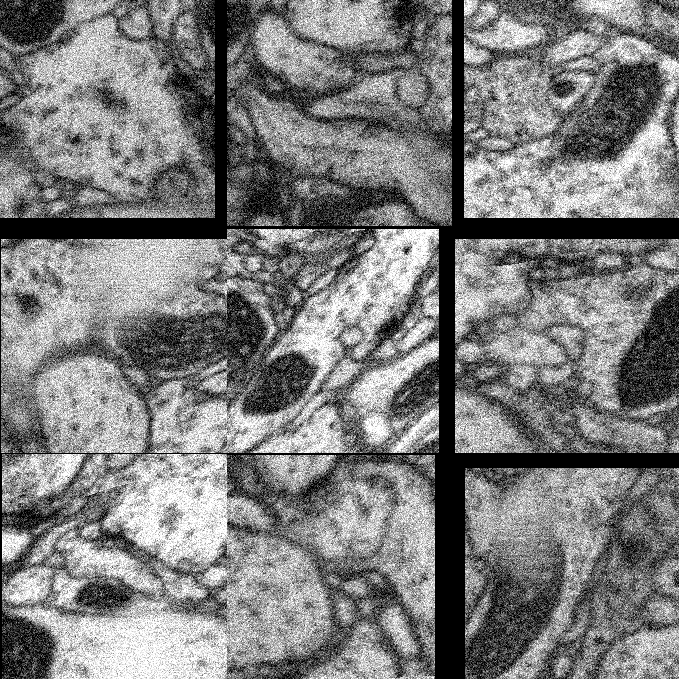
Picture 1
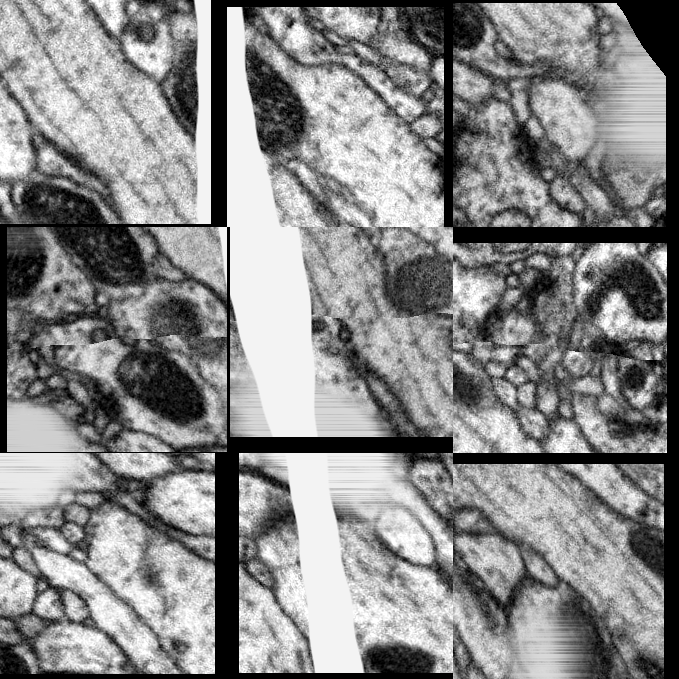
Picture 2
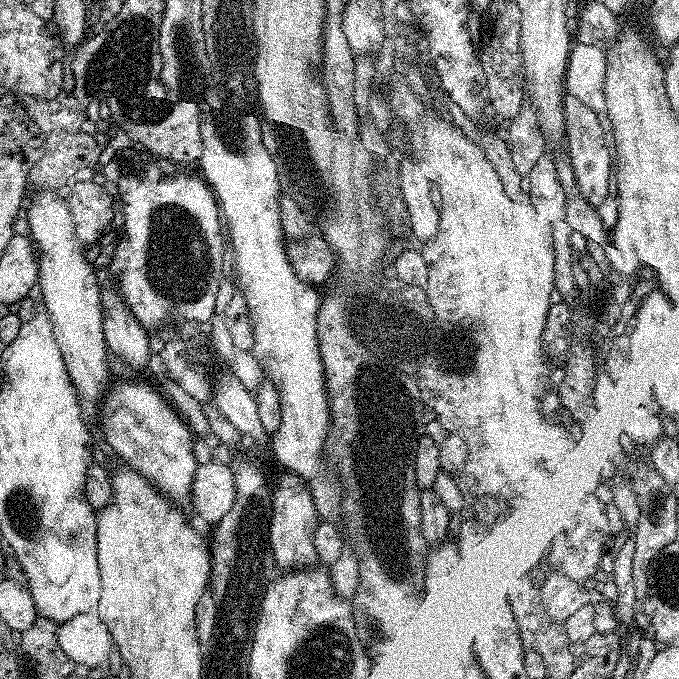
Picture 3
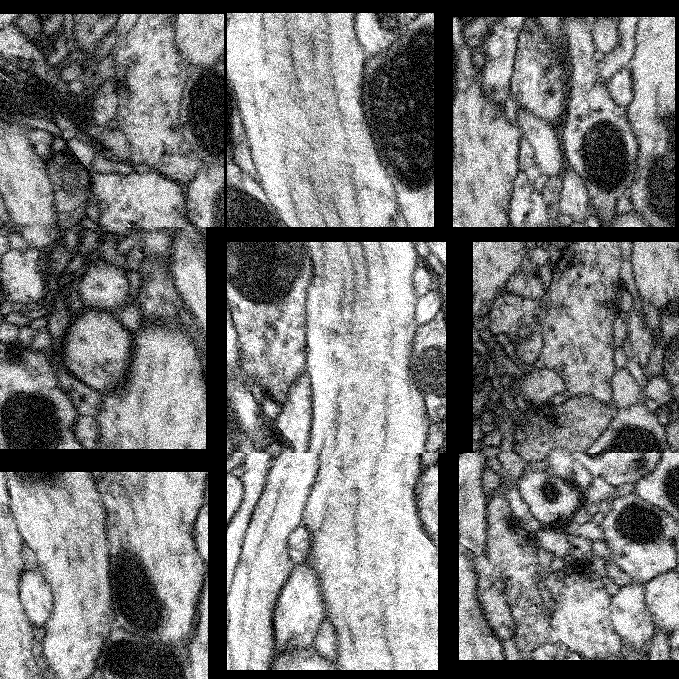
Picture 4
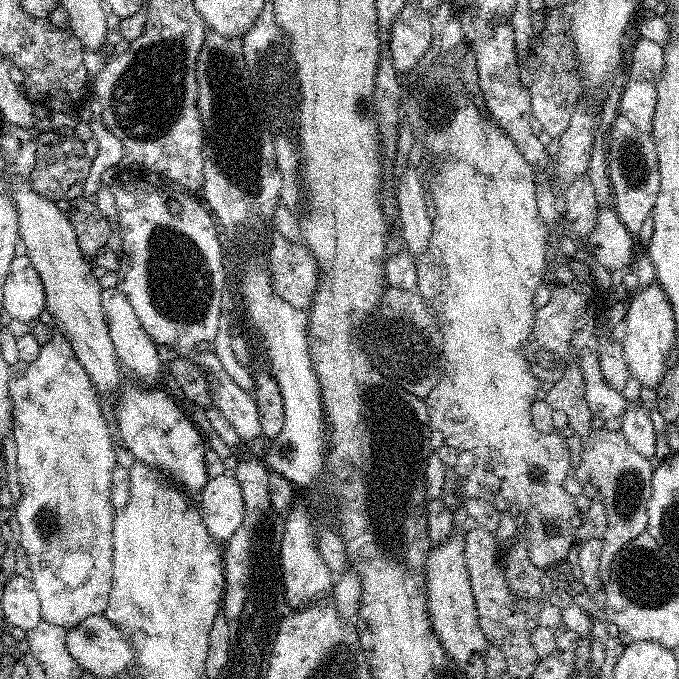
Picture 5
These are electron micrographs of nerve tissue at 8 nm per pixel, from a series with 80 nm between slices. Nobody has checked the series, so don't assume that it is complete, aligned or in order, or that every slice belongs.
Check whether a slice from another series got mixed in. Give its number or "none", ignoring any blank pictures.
1

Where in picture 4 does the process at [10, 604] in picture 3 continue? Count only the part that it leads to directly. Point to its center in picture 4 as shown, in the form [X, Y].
[37, 595]

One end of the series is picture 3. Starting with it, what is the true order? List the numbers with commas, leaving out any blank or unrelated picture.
3, 5, 2, 4

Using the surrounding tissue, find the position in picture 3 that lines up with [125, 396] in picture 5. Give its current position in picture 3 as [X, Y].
[103, 378]

